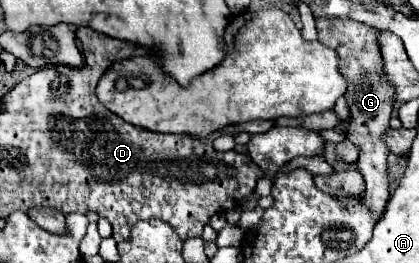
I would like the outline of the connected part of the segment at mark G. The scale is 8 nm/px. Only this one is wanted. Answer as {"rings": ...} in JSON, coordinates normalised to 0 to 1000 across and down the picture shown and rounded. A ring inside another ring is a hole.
{"rings":[[[788,68],[788,76],[759,76],[759,160],[773,175],[788,175],[807,198],[811,213],[811,274],[831,297],[831,403],[835,403],[835,479],[831,479],[831,532],[859,570],[854,601],[854,646],[864,654],[874,684],[874,722],[869,722],[869,768],[902,814],[912,821],[921,768],[926,768],[926,631],[921,601],[931,586],[916,525],[931,494],[931,433],[936,433],[936,335],[912,274],[912,221],[902,190],[902,114],[888,99],[874,99],[864,84],[845,76],[811,76],[811,68]]]}

